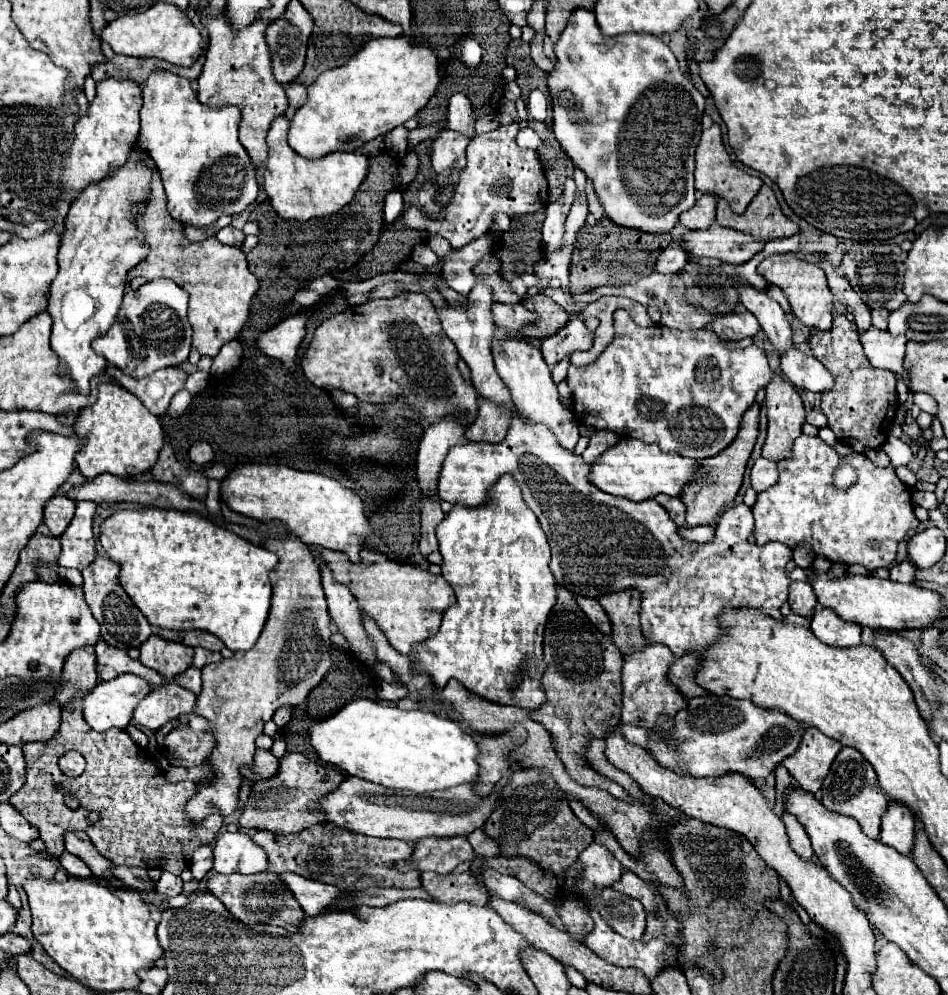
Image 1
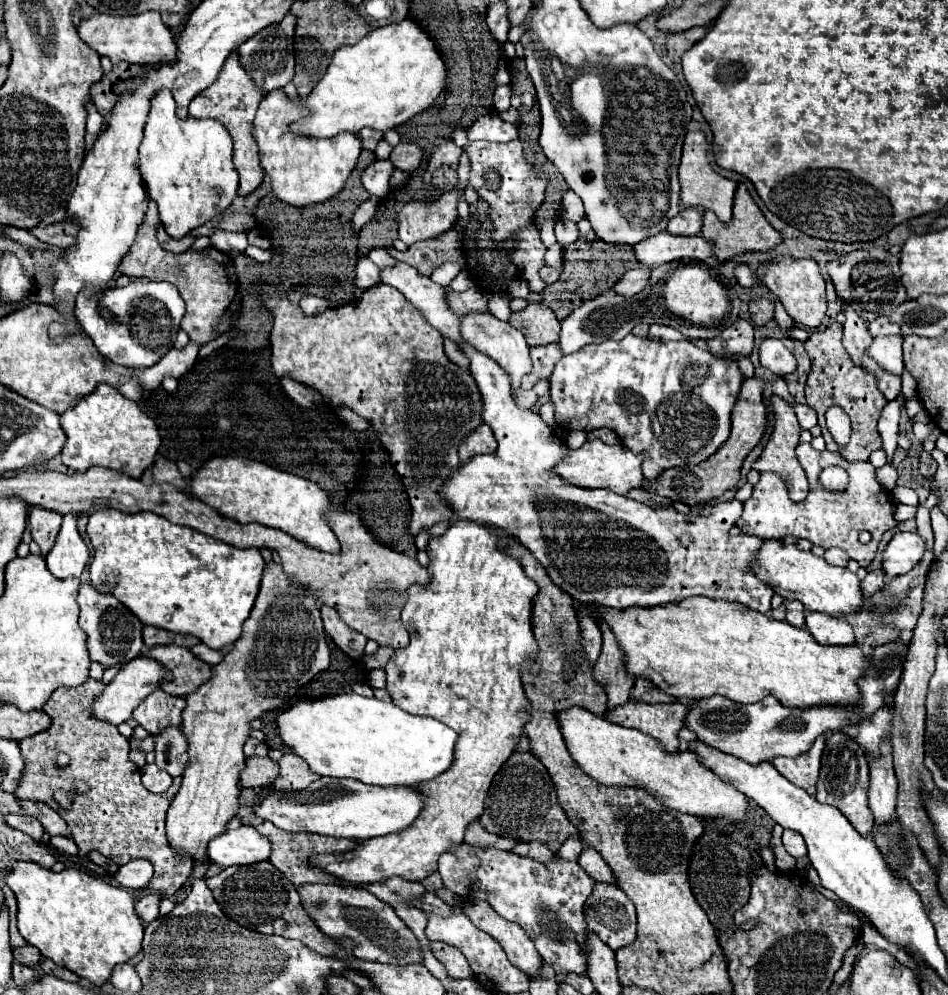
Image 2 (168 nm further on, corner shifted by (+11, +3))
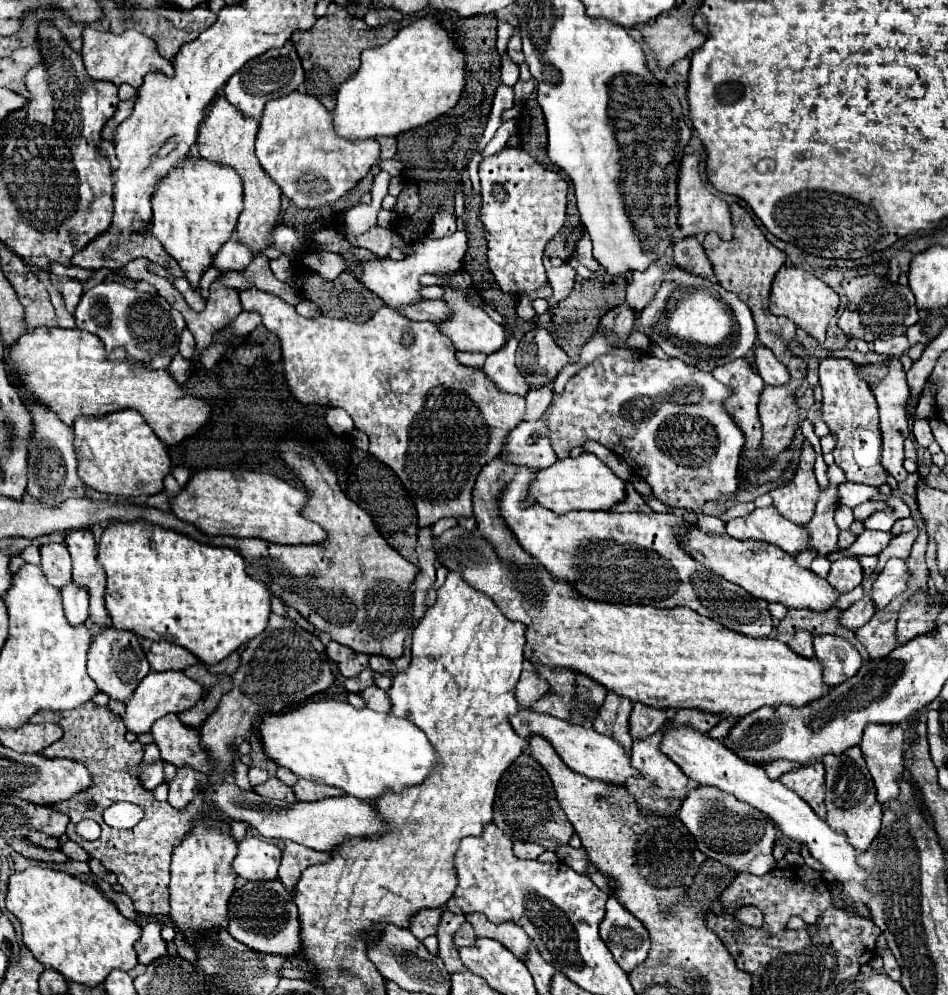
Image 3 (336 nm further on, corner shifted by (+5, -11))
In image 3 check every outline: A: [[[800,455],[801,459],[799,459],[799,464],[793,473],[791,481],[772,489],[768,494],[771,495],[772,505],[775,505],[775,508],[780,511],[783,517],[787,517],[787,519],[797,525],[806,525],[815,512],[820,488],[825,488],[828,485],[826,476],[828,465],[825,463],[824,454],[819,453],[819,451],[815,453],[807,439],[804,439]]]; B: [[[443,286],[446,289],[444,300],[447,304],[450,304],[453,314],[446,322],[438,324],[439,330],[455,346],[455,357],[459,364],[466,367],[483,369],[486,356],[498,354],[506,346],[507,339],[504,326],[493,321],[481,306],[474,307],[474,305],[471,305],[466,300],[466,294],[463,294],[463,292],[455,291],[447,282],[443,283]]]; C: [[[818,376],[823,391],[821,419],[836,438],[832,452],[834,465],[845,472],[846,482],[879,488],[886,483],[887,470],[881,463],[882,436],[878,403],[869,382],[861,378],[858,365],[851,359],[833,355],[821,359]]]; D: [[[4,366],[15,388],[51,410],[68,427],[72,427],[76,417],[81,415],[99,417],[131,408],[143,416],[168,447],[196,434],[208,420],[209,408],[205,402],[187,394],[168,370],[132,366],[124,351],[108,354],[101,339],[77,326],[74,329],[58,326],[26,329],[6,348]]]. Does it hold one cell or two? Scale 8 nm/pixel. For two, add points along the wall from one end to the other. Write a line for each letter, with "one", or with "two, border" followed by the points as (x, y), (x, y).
A: two, border (816, 453), (813, 473), (820, 487)
B: two, border (456, 351), (482, 353), (485, 356)
C: one
D: one

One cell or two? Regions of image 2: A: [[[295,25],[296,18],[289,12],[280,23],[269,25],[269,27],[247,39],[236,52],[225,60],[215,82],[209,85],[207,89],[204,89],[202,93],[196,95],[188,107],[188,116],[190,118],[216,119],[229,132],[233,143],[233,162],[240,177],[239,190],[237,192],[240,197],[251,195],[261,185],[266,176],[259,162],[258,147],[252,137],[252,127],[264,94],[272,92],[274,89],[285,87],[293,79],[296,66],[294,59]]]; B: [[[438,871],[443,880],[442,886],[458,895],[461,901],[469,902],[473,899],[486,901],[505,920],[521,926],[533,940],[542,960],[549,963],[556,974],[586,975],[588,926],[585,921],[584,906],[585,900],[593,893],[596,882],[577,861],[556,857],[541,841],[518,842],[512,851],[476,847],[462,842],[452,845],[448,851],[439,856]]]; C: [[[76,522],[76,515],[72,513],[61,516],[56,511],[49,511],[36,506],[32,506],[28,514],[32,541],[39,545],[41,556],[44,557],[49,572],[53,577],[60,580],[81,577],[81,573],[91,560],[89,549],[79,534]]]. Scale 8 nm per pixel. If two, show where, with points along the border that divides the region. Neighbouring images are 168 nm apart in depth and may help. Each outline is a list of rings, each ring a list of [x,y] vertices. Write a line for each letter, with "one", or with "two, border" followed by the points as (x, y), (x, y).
A: two, border (236, 51), (240, 66), (264, 93)
B: two, border (511, 852), (539, 861), (548, 861), (554, 855)
C: two, border (63, 516), (55, 542), (45, 557)

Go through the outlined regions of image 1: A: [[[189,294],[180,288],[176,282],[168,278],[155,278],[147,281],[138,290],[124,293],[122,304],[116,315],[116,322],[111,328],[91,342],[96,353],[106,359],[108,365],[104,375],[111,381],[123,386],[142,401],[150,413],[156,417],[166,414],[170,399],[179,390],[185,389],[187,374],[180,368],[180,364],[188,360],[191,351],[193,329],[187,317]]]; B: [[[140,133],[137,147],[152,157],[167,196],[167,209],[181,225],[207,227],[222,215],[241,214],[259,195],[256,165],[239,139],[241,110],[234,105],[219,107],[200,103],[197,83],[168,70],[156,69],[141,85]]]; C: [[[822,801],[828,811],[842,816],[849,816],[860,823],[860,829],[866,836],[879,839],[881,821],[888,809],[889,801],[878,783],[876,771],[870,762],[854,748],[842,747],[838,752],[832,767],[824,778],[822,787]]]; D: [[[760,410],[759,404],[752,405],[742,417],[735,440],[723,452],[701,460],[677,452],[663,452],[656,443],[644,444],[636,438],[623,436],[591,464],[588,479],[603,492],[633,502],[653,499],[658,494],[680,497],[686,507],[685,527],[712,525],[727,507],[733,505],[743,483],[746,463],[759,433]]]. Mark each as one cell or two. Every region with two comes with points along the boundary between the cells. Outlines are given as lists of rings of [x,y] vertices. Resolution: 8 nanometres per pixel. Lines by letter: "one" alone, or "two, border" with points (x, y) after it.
A: two, border (108, 364), (112, 364), (134, 378), (147, 376), (160, 368), (171, 365), (179, 367)
B: one
C: one
D: two, border (700, 460), (708, 474), (693, 478), (683, 487), (680, 496)

